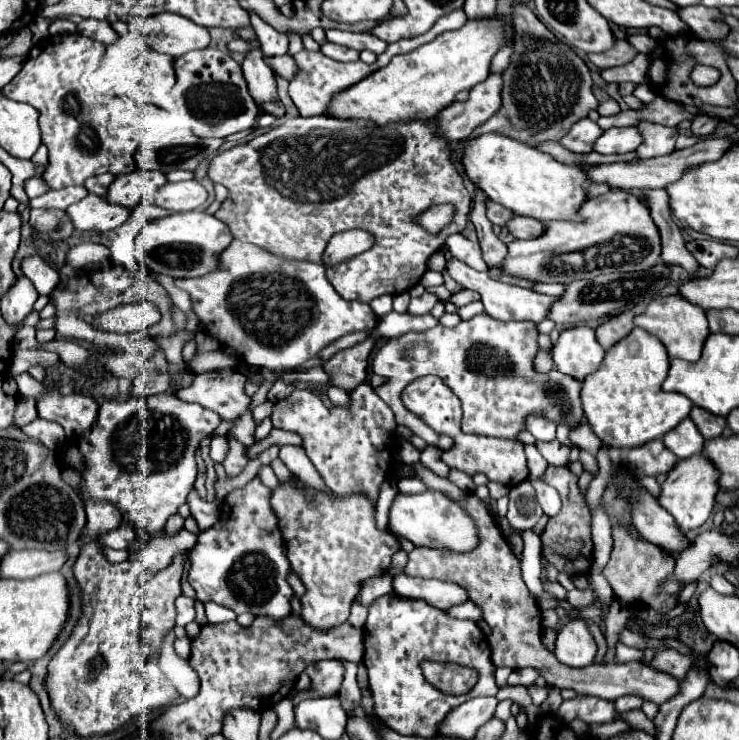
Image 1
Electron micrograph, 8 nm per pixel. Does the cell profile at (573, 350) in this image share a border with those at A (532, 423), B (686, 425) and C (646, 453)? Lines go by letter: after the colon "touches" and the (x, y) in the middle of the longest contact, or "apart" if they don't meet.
A: apart
B: apart
C: apart

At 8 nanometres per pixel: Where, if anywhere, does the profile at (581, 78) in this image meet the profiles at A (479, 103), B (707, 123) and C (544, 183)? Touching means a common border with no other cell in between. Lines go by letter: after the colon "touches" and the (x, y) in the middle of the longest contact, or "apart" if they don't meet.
A: touches (496, 111)
B: apart
C: touches (504, 135)

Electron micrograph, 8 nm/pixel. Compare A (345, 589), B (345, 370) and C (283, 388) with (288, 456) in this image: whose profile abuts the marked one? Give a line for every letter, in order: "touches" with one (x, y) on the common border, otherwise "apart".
A: touches (314, 488)
B: apart
C: apart

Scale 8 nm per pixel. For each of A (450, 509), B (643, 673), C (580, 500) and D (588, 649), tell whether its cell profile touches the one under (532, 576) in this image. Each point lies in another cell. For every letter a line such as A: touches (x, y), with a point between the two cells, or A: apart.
A: apart
B: touches (524, 581)
C: touches (540, 545)
D: apart

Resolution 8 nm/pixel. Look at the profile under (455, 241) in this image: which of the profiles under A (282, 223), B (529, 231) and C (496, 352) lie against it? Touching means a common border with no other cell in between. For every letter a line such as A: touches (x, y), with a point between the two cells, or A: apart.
A: touches (449, 235)
B: apart
C: apart

